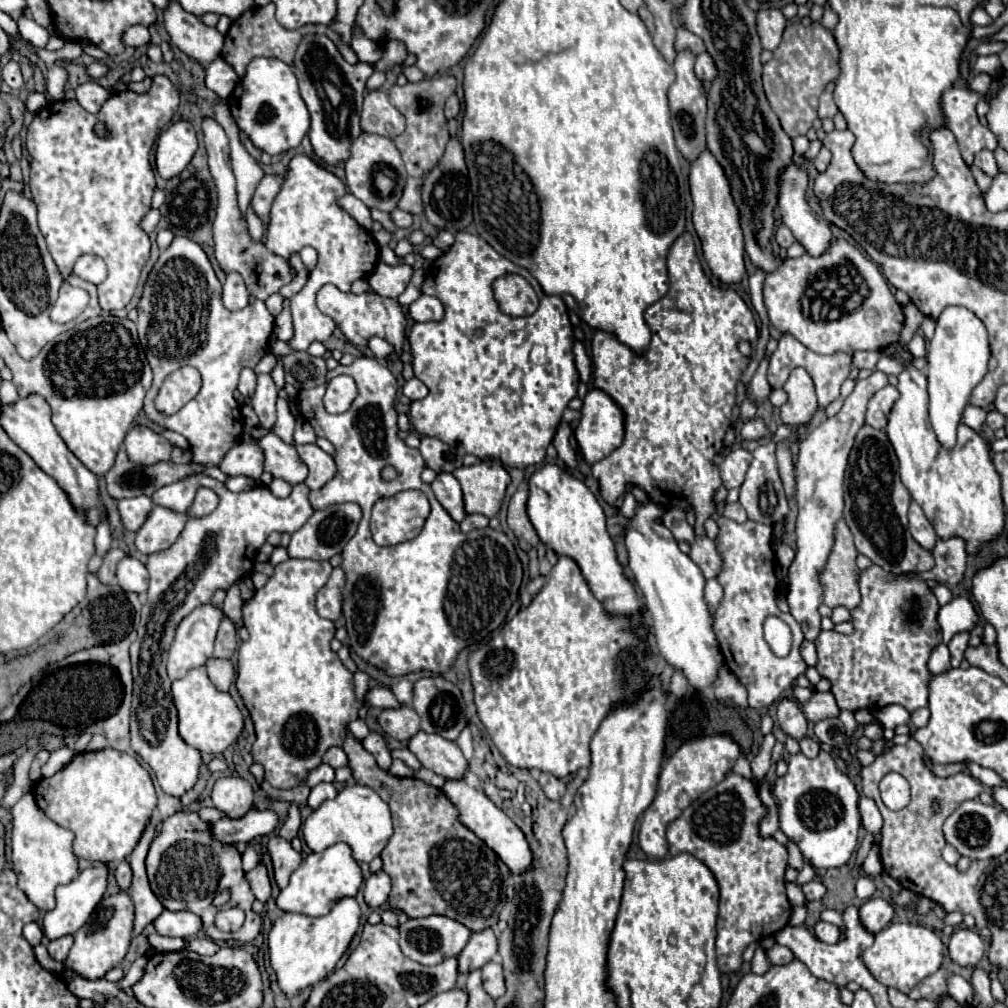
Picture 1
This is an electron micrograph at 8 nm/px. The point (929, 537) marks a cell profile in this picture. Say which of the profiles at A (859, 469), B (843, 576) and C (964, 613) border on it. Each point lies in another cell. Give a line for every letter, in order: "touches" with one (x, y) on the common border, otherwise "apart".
A: touches (912, 535)
B: apart
C: apart

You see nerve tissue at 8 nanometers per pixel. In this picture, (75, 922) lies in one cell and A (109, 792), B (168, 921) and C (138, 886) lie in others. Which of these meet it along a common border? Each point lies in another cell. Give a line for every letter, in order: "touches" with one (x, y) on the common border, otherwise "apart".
A: touches (100, 862)
B: apart
C: apart

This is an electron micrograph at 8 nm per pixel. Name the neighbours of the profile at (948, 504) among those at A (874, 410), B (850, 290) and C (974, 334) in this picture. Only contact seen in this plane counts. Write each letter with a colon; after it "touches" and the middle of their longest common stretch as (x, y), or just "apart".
A: touches (892, 405)
B: touches (888, 345)
C: touches (930, 422)

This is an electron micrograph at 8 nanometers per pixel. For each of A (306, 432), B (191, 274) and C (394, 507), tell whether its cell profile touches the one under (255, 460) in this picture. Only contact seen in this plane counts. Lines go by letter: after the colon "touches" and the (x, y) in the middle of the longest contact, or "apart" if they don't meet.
A: apart
B: touches (228, 451)
C: apart

